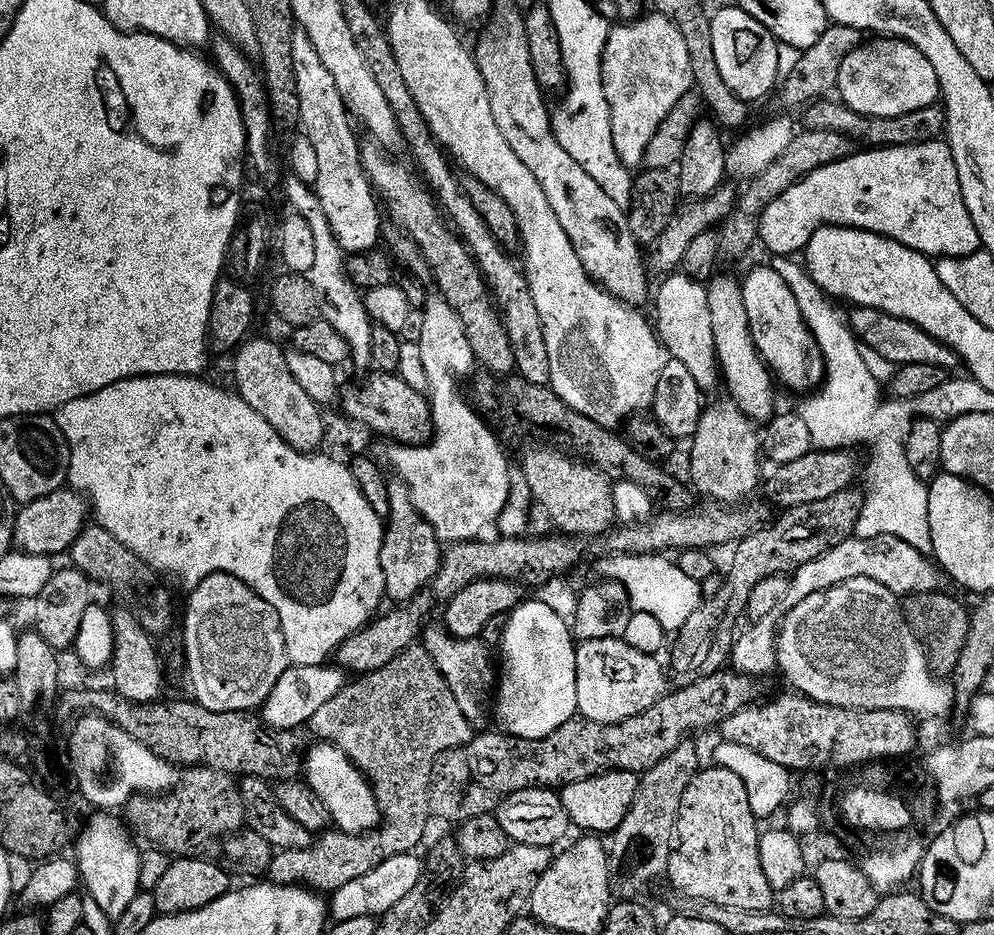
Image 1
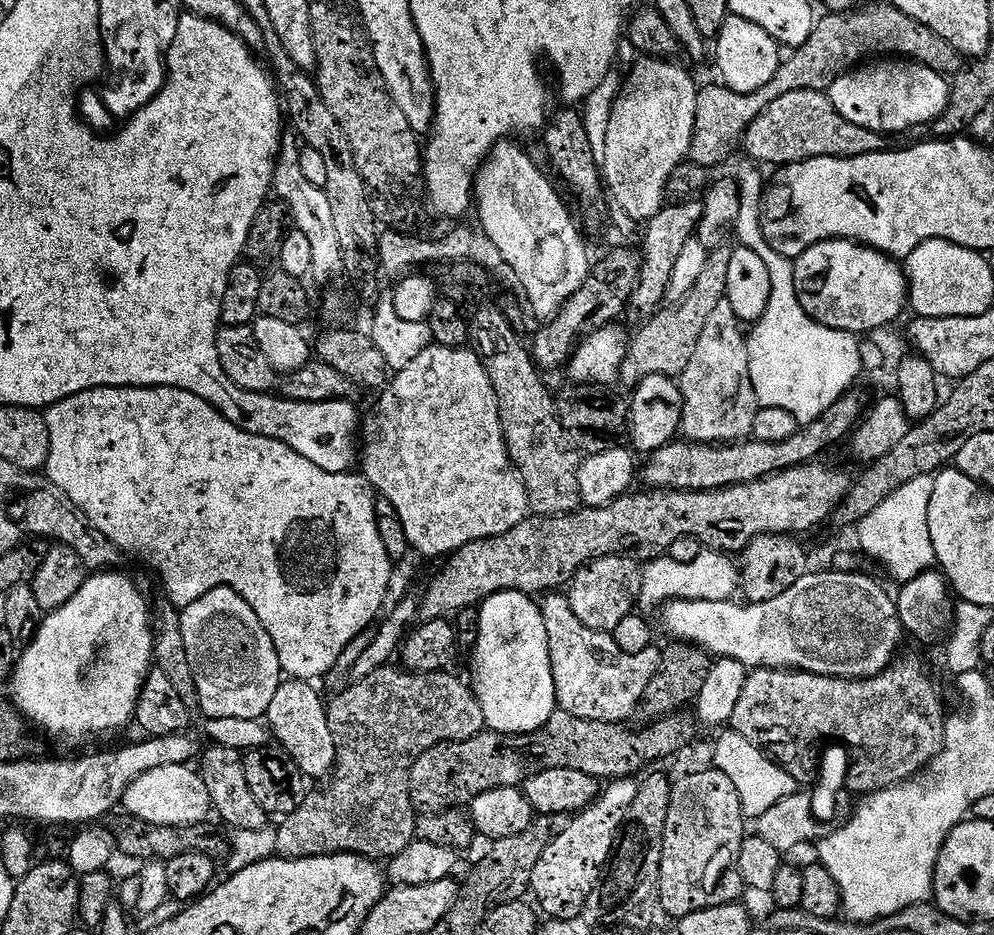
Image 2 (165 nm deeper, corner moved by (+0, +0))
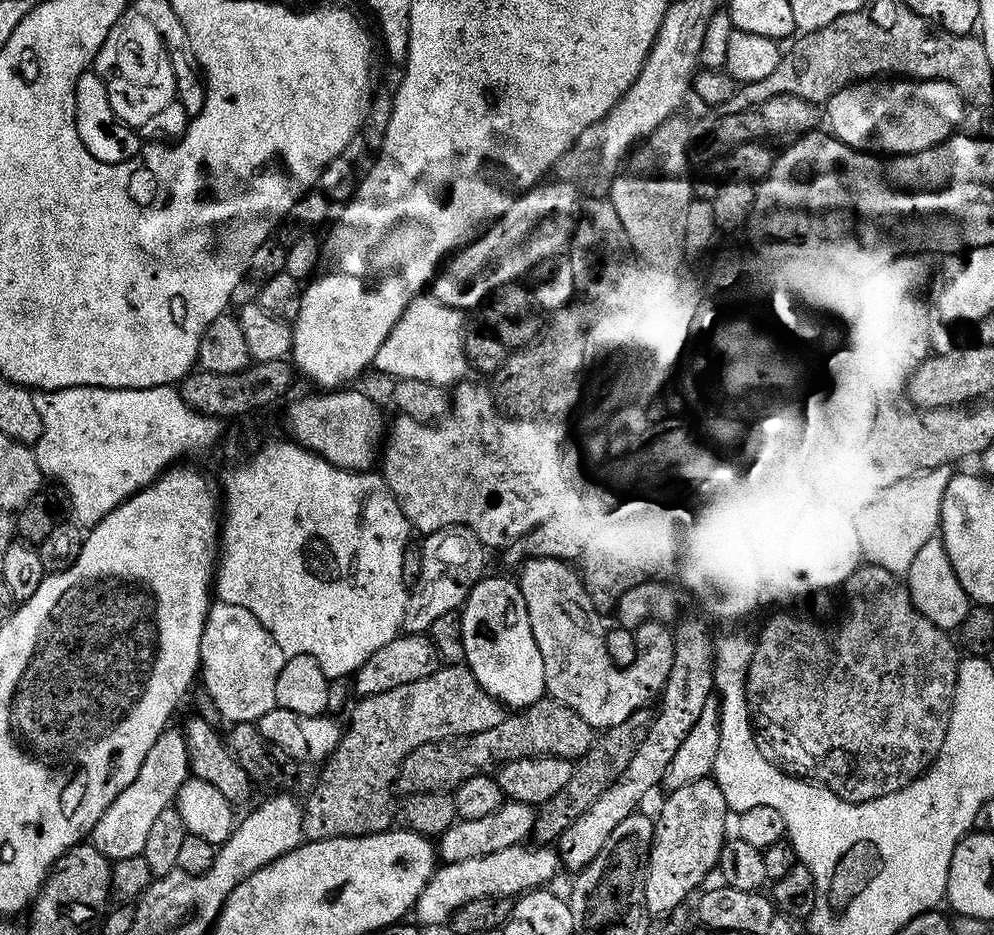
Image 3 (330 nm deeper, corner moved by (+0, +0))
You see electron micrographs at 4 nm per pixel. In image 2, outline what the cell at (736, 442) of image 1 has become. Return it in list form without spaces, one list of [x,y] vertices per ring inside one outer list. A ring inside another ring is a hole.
[[[728,299],[718,302],[698,338],[689,365],[678,380],[684,399],[679,431],[685,441],[727,446],[752,435],[758,405],[750,382],[747,341],[740,328],[741,323]]]

